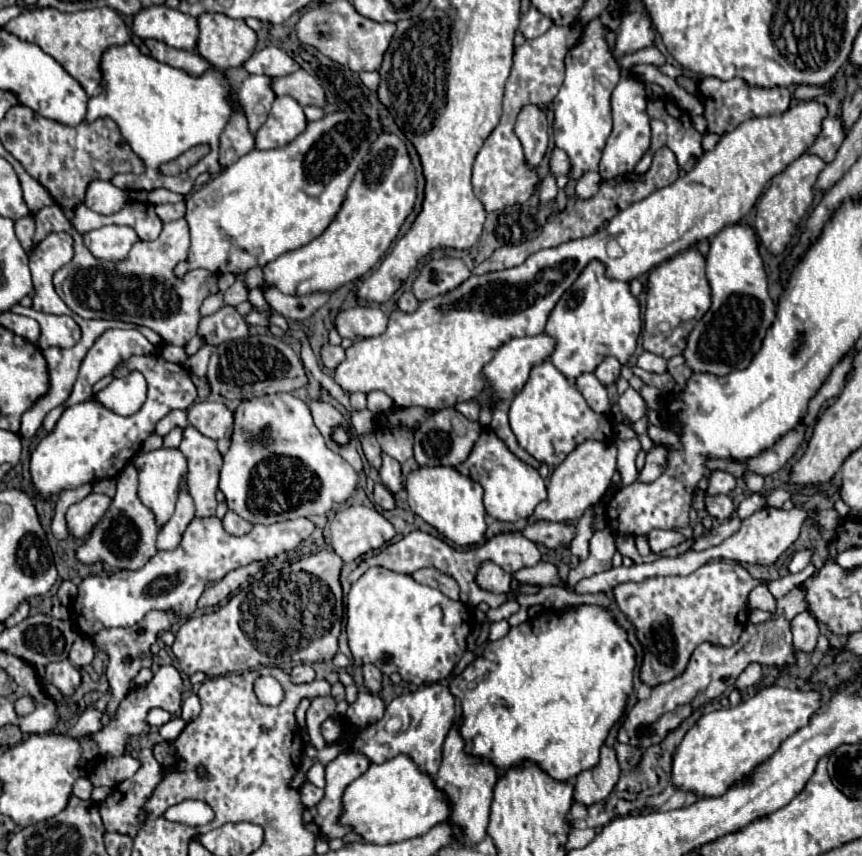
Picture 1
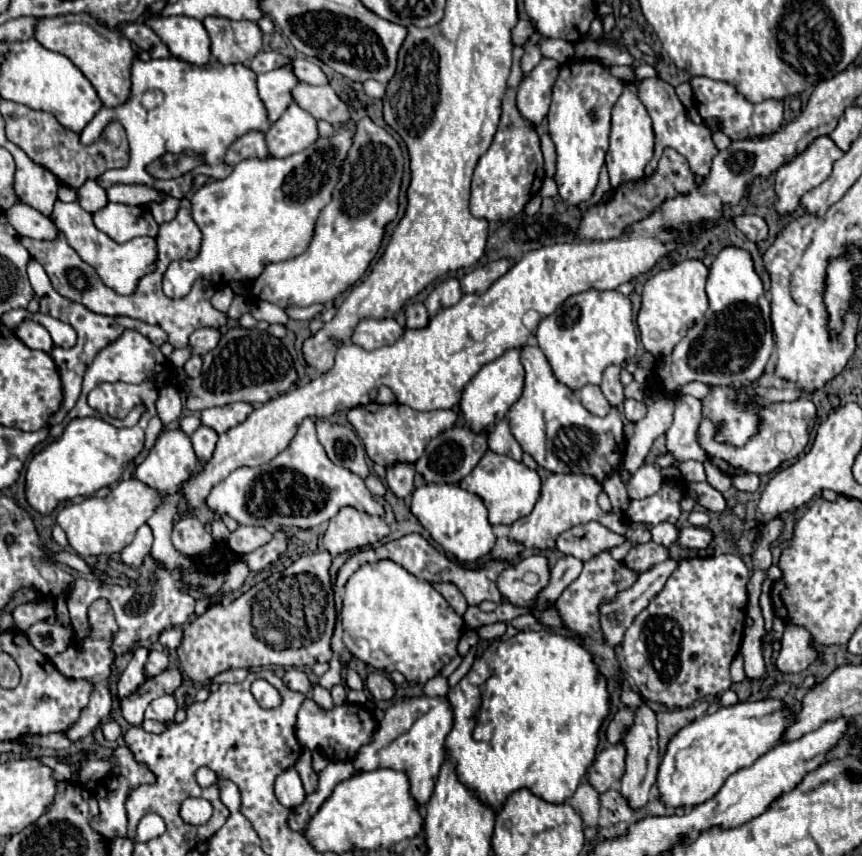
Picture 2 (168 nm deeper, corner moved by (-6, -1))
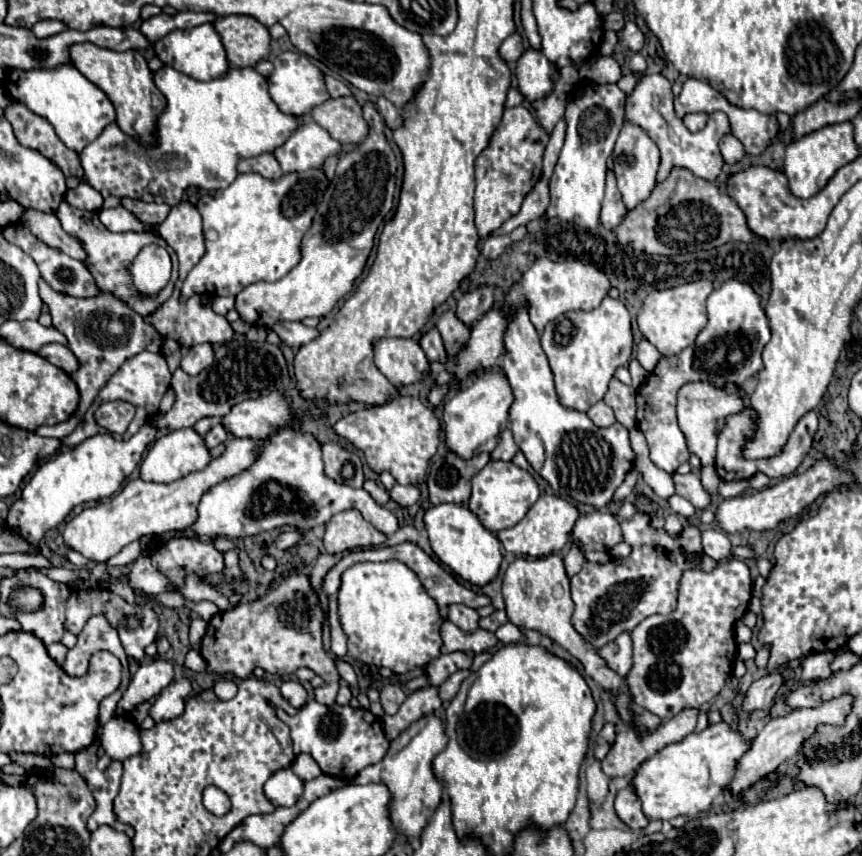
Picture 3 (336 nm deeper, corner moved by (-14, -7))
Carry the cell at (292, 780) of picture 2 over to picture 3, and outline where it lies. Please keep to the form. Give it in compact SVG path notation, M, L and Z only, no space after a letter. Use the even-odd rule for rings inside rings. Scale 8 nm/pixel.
M292 769L276 771L264 785L266 797L276 807L292 807L304 793L304 783L294 775Z

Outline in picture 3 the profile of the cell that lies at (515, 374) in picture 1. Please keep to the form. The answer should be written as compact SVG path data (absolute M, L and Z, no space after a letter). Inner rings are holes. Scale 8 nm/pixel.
M486 371L484 375L476 377L444 405L442 425L444 425L446 445L454 453L460 453L460 457L468 459L474 457L486 441L496 439L508 427L508 411L512 403L514 403L514 393L504 373Z

